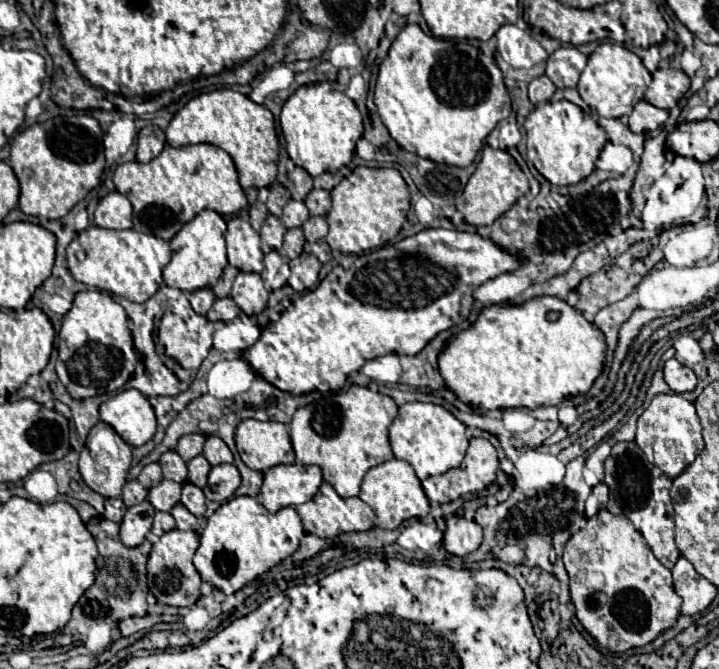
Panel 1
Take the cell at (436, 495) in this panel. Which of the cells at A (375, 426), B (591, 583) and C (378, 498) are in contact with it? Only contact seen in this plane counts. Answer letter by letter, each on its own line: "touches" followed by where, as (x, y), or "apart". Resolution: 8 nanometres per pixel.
A: apart
B: apart
C: touches (425, 494)

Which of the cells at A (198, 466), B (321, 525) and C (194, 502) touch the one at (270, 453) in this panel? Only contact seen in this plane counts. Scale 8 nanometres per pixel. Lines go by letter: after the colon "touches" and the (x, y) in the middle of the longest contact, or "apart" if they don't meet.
A: apart
B: apart
C: apart

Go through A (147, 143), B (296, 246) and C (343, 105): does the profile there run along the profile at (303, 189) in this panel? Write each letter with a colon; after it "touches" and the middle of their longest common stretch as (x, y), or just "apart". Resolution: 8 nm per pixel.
A: apart
B: apart
C: touches (305, 170)

